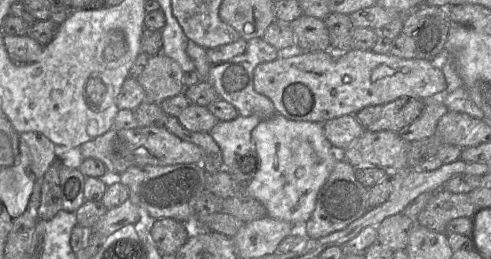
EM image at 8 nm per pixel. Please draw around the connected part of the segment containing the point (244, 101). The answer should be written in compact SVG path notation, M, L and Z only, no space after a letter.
M254 38L248 41L246 50L225 62L210 67L209 78L220 99L232 104L239 115L258 116L261 119L274 115L275 107L273 102L266 96L259 94L254 89L253 75L255 68L262 63L276 60L282 53L267 43L263 38Z

